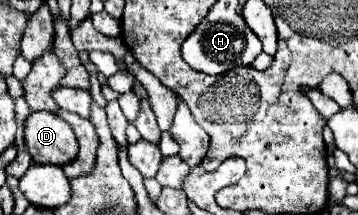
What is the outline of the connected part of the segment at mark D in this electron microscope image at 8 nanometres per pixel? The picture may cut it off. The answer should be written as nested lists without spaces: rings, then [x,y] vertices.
[[[32,112],[26,120],[26,148],[36,164],[66,166],[78,156],[78,140],[72,128],[50,112]]]

